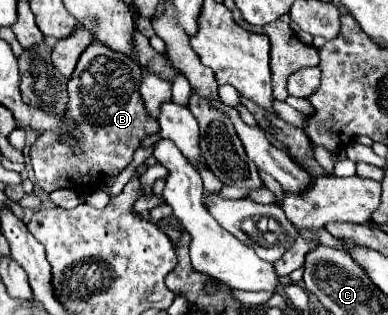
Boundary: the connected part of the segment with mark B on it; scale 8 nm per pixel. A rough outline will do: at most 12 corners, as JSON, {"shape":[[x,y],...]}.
{"shape":[[93,42],[69,78],[69,136],[31,146],[45,192],[85,194],[159,130],[135,58]]}

